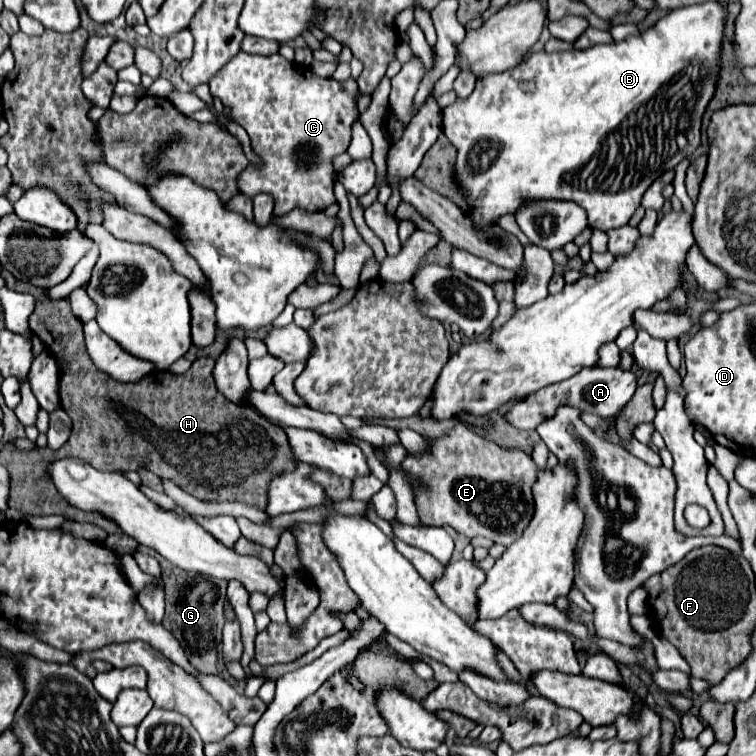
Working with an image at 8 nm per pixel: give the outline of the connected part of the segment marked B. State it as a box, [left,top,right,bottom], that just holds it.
[442,1,726,231]

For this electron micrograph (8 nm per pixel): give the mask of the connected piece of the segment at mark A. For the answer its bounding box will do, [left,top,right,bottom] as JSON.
[504,367,636,431]

